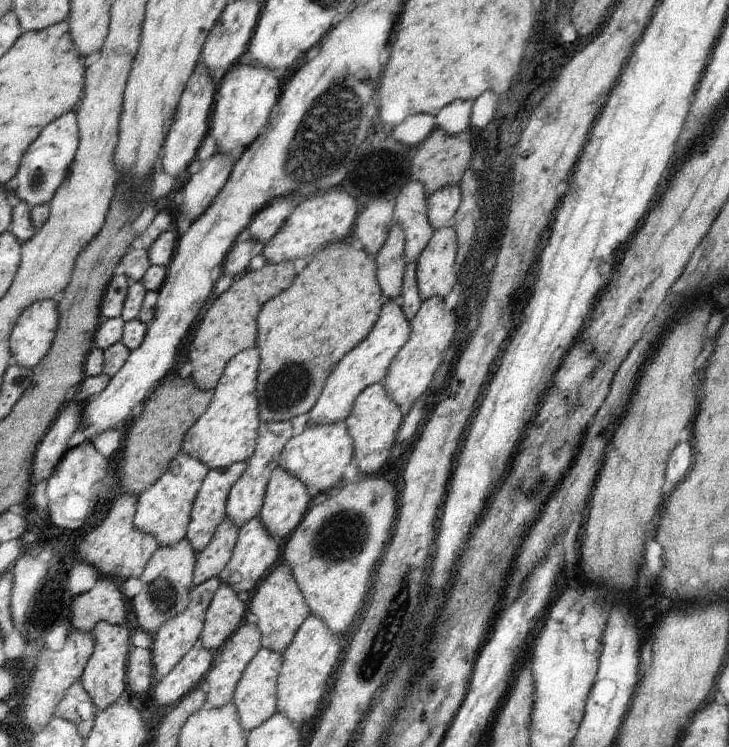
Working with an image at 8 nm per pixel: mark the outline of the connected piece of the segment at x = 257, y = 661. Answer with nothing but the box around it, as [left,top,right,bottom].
[233,647,284,731]

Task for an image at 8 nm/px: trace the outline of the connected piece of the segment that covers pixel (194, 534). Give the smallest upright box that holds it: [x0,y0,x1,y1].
[186,461,248,554]

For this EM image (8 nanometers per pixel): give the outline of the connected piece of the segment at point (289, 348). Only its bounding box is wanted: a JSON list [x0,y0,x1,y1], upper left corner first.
[256,241,385,422]

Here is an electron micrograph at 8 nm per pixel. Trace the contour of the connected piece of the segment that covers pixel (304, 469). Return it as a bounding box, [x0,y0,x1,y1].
[280,421,355,496]

